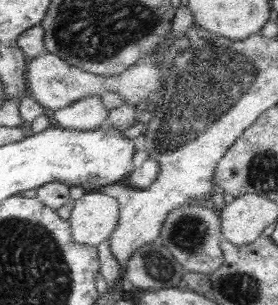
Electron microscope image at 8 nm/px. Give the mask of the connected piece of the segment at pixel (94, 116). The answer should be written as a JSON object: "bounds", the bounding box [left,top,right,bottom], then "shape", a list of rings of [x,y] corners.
{"bounds":[53,95,110,131],"shape":[[[101,95],[81,98],[63,109],[55,110],[53,117],[59,128],[77,131],[93,131],[103,125],[109,117],[110,109],[105,107]]]}

